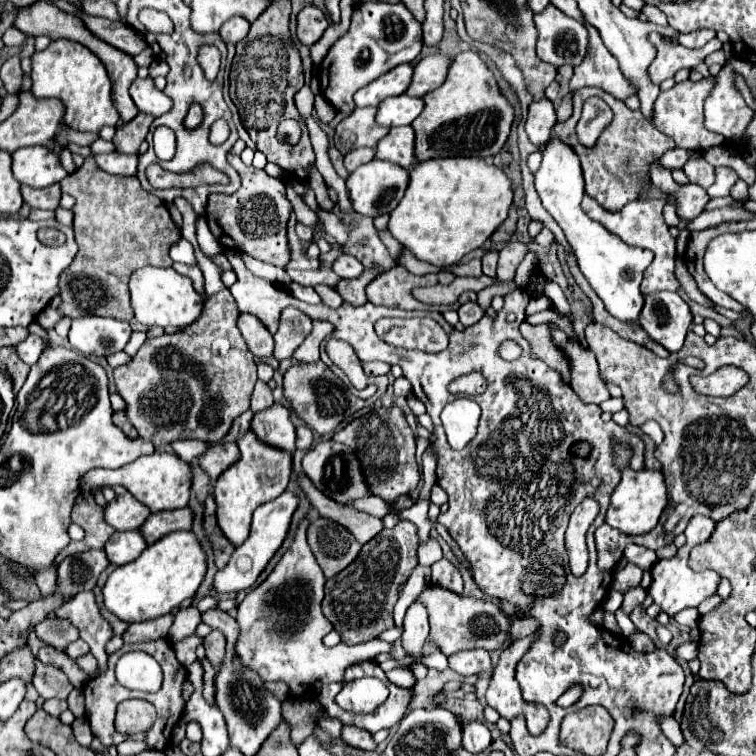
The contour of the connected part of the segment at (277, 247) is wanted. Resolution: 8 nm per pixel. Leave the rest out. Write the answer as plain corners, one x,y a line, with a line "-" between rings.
228,154
228,162
240,174
242,186
234,194
210,194
206,206
206,220
214,238
224,248
234,248
262,262
284,268
290,260
290,250
286,242
286,222
292,212
290,200
286,200
284,182
280,178
268,176
264,170
244,166
238,156

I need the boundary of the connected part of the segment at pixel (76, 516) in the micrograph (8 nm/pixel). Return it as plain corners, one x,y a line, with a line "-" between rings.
82,492
78,496
78,500
74,502
72,508
72,522
82,526
86,536
80,542
72,542
68,548
64,548
56,562
60,562
62,558
74,554
74,552
84,552
84,550
92,550
92,548
104,548
106,540
110,538
110,534
114,532
114,528
110,528
104,520
102,520
102,508
94,502
90,492

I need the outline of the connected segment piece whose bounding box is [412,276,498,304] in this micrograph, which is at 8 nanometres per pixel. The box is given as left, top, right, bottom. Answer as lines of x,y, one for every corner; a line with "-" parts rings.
480,276
480,278
456,278
454,282
448,286
434,286
434,288
416,288
412,292
414,298
418,298
420,302
426,304
456,304
456,300
460,298
462,292
466,290
474,290
480,292
486,286
496,284
498,278
494,276

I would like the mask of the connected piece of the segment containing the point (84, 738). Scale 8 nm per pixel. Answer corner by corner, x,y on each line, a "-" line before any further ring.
76,718
74,724
72,724
72,730
74,730
76,740
78,740
82,746
90,746
90,742
92,742
92,732
90,732
90,724
88,724
86,718

